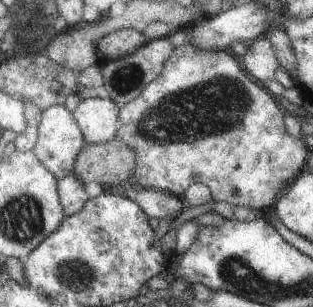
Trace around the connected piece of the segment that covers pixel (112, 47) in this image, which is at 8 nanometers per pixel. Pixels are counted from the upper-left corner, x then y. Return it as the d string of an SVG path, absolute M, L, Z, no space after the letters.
M128 27L102 37L97 42L97 50L104 58L115 59L134 52L144 43L143 32Z

